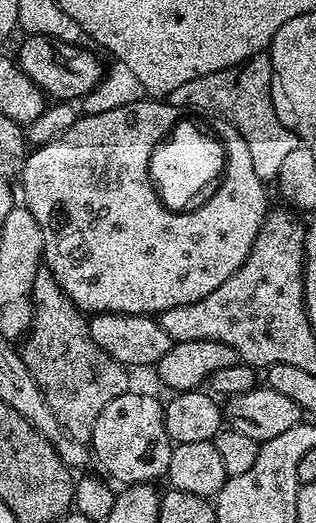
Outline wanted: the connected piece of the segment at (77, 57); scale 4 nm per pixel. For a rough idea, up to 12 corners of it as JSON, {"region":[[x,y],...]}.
{"region":[[28,35],[18,66],[50,99],[103,80],[90,47]]}

